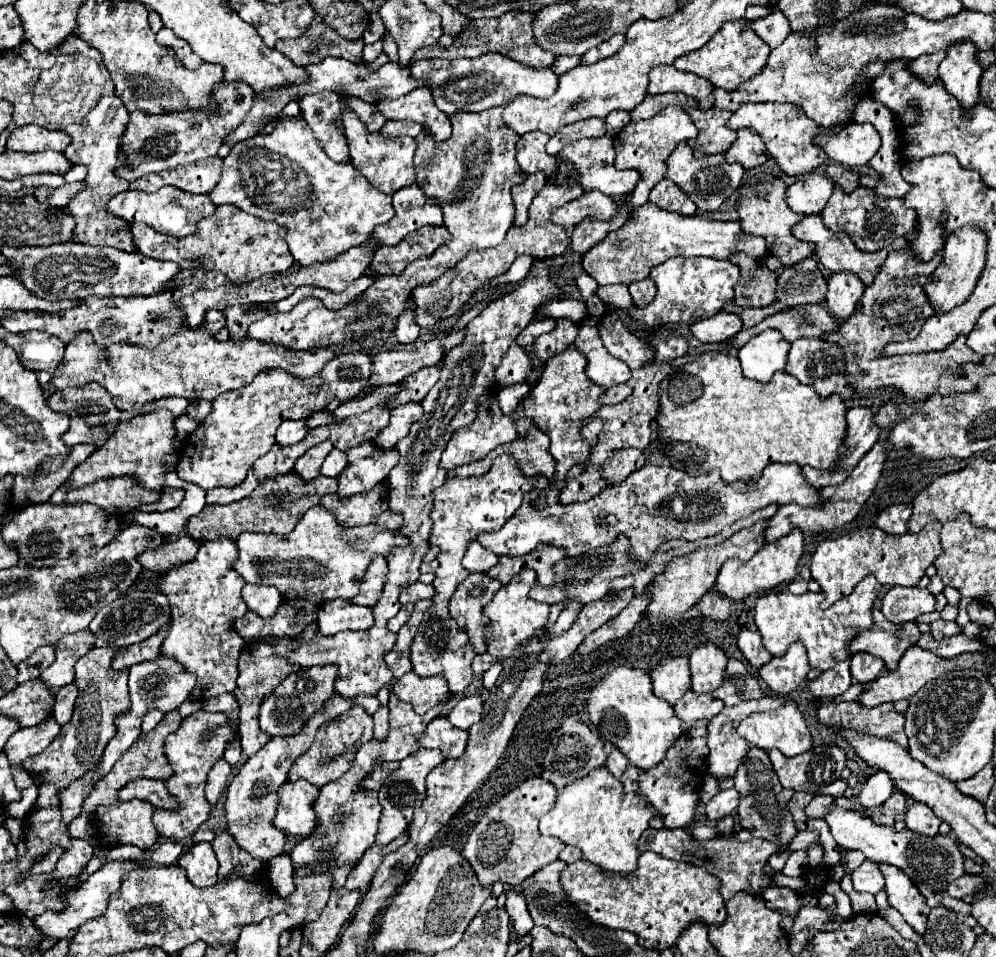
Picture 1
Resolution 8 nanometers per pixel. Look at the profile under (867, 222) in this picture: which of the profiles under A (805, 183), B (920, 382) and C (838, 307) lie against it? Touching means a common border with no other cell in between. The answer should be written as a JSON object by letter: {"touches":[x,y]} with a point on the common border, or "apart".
{"A":{"touches":[827,201]},"B":{"touches":[910,231]},"C":"apart"}

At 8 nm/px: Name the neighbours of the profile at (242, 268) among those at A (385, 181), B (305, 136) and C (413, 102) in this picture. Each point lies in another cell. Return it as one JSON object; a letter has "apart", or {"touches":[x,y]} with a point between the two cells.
{"A":"apart","B":{"touches":[266,220]},"C":"apart"}

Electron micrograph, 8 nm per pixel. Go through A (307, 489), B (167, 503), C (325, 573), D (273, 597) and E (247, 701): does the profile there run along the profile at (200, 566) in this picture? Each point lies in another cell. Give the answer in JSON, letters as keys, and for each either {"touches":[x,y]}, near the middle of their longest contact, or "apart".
{"A":{"touches":[217,537]},"B":"apart","C":{"touches":[235,560]},"D":{"touches":[243,598]},"E":{"touches":[238,667]}}

